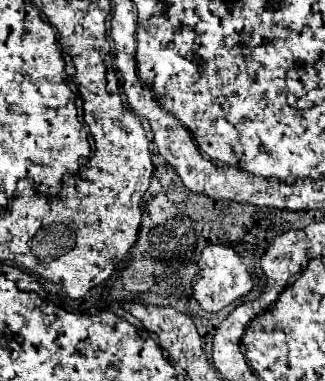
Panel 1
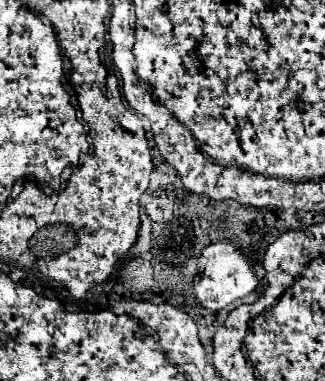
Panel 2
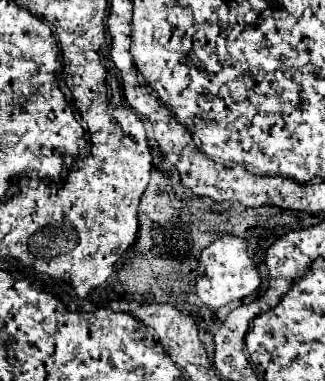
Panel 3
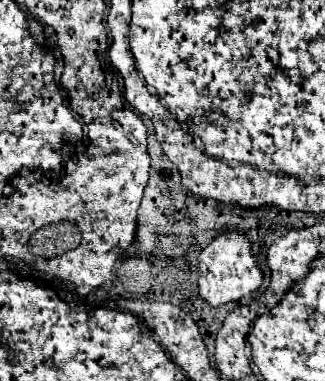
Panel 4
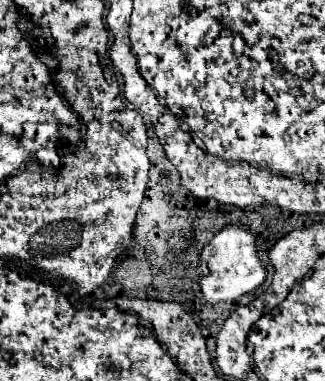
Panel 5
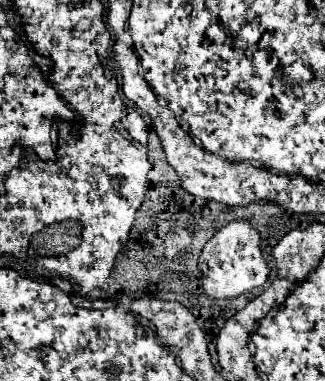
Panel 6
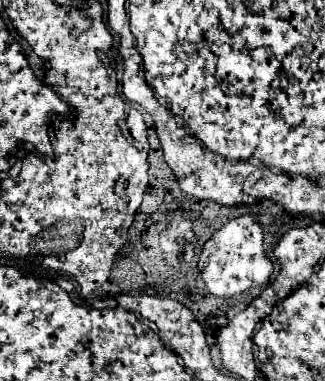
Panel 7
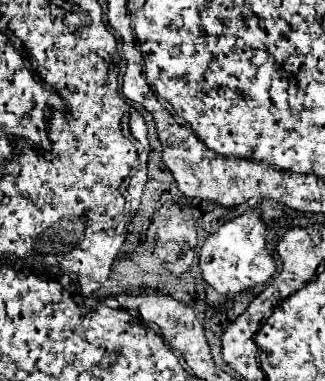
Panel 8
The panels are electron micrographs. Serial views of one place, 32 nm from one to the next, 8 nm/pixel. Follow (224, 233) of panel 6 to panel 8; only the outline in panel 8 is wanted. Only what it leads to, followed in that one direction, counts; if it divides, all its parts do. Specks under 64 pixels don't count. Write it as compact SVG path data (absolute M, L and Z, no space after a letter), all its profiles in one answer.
M258 208L226 222L200 250L200 268L206 284L218 294L238 294L256 284L266 284L276 272L276 260L266 250L266 224Z

